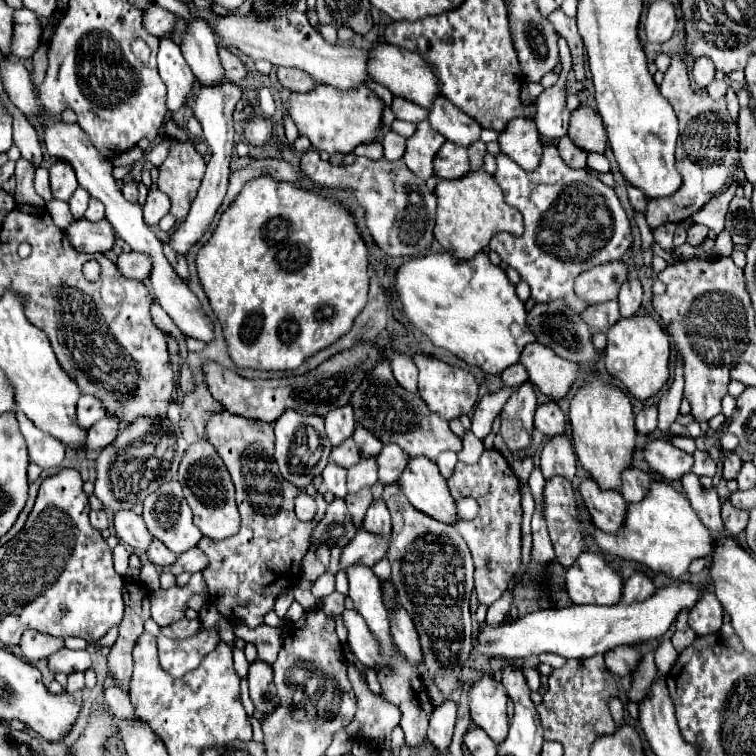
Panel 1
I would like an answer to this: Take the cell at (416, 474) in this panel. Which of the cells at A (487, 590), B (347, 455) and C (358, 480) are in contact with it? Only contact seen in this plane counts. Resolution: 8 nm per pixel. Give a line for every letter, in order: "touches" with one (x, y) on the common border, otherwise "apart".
A: touches (449, 490)
B: apart
C: apart

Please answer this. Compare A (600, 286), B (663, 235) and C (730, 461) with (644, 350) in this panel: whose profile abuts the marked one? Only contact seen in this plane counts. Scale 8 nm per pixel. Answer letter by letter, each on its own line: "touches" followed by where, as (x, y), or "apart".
A: apart
B: apart
C: apart

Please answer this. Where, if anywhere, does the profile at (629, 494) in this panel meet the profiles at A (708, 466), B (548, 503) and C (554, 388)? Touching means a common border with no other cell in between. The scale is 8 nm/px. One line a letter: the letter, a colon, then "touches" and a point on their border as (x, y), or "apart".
A: apart
B: apart
C: apart

